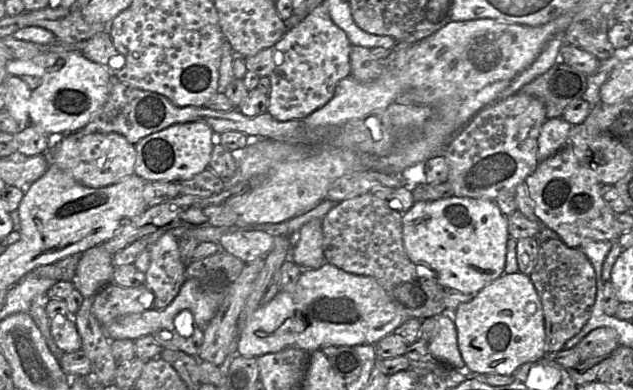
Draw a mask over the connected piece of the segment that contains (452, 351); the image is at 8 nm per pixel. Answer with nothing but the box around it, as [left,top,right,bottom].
[429,314,467,371]

